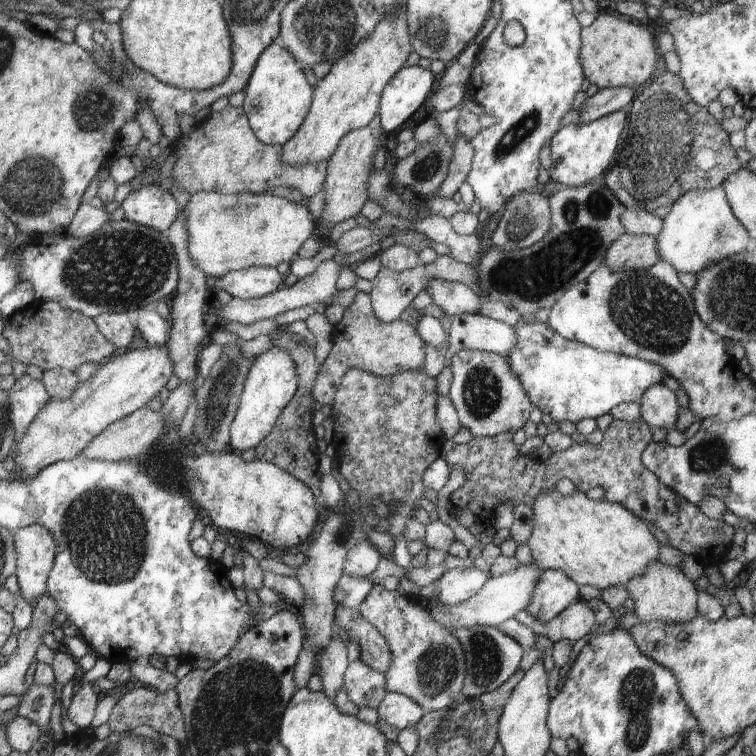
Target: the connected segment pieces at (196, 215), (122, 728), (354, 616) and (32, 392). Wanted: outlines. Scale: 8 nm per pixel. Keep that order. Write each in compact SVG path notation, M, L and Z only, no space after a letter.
M200 191L194 193L184 209L185 225L189 234L188 250L196 266L206 276L219 279L230 271L244 270L250 267L277 267L298 252L304 240L308 240L316 228L314 218L308 207L302 203L288 202L283 196L271 193L221 193L218 191Z
M144 685L134 688L116 701L107 724L112 733L130 732L148 726L155 728L161 735L172 736L177 741L186 740L184 717L180 710L179 695L175 689L160 692Z
M338 606L335 622L344 627L354 642L359 644L359 660L385 676L394 656L383 633L371 621L366 620L358 609Z
M28 373L19 376L17 385L9 394L9 419L13 426L14 444L1 462L5 470L15 468L15 452L27 427L30 426L36 415L52 400L42 381L32 378Z

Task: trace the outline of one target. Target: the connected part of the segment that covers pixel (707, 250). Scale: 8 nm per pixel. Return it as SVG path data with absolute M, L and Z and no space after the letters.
M721 186L687 192L673 202L672 209L662 220L663 227L658 236L659 256L684 274L696 276L709 266L746 250L750 240L749 232L736 218Z

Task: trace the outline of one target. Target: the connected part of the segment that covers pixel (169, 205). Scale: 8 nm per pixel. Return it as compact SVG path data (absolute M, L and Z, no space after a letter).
M156 184L143 185L132 191L121 208L126 220L165 234L180 214L174 196L169 190L164 190L162 196L162 186Z

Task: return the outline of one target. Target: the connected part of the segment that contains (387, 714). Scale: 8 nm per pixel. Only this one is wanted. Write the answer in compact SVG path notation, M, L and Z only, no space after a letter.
M387 691L377 706L379 720L399 730L414 728L426 711L408 696Z

